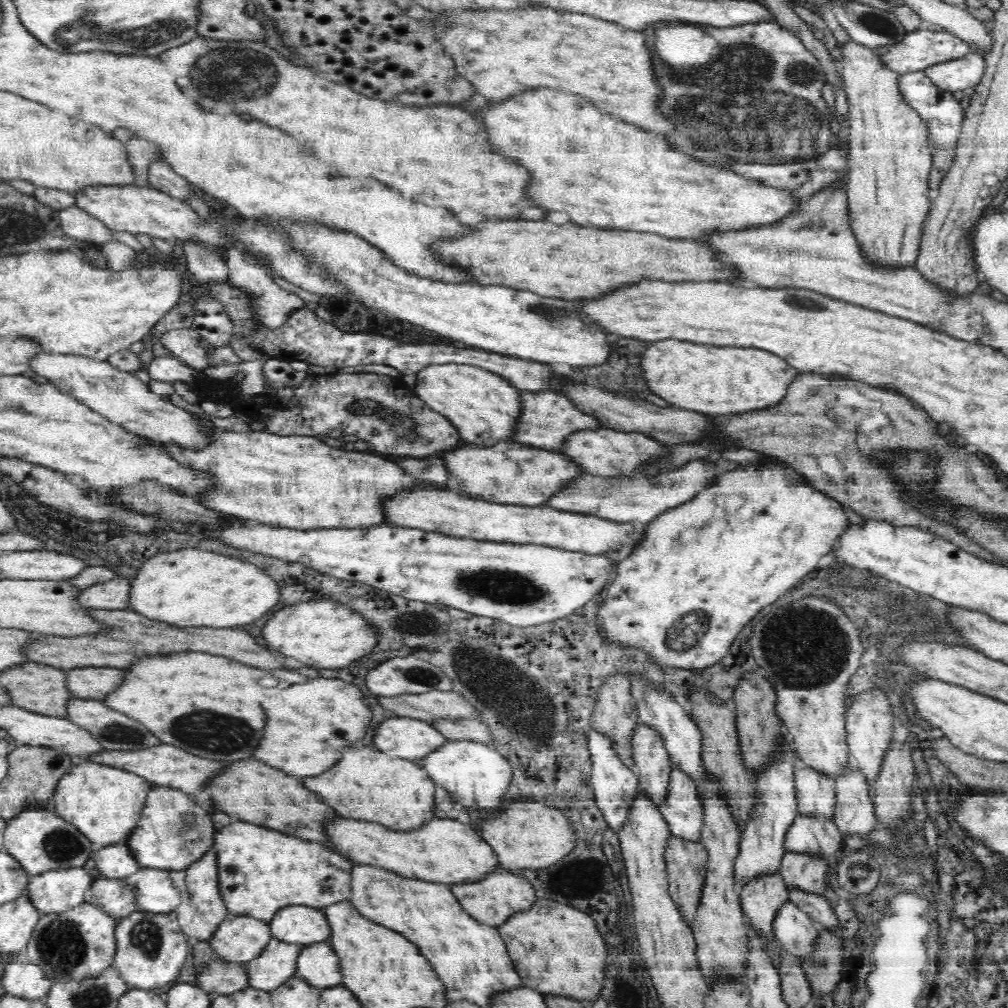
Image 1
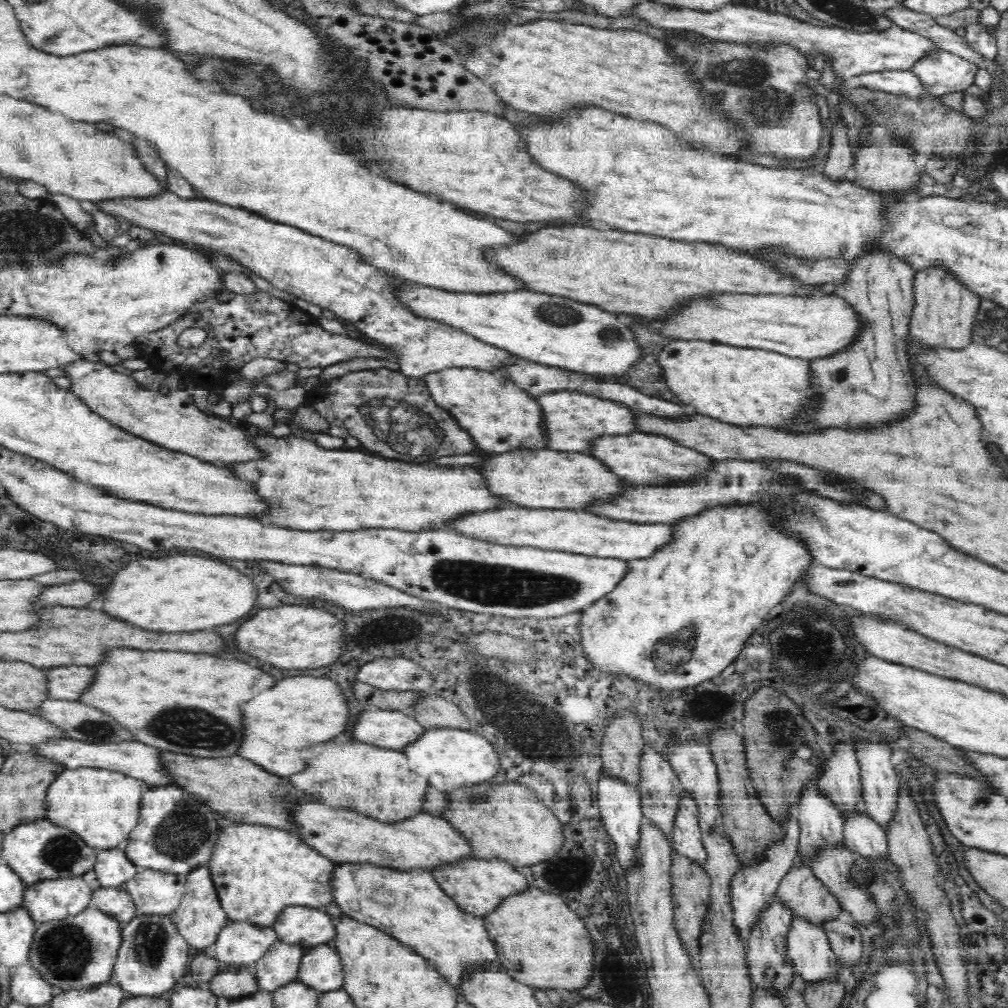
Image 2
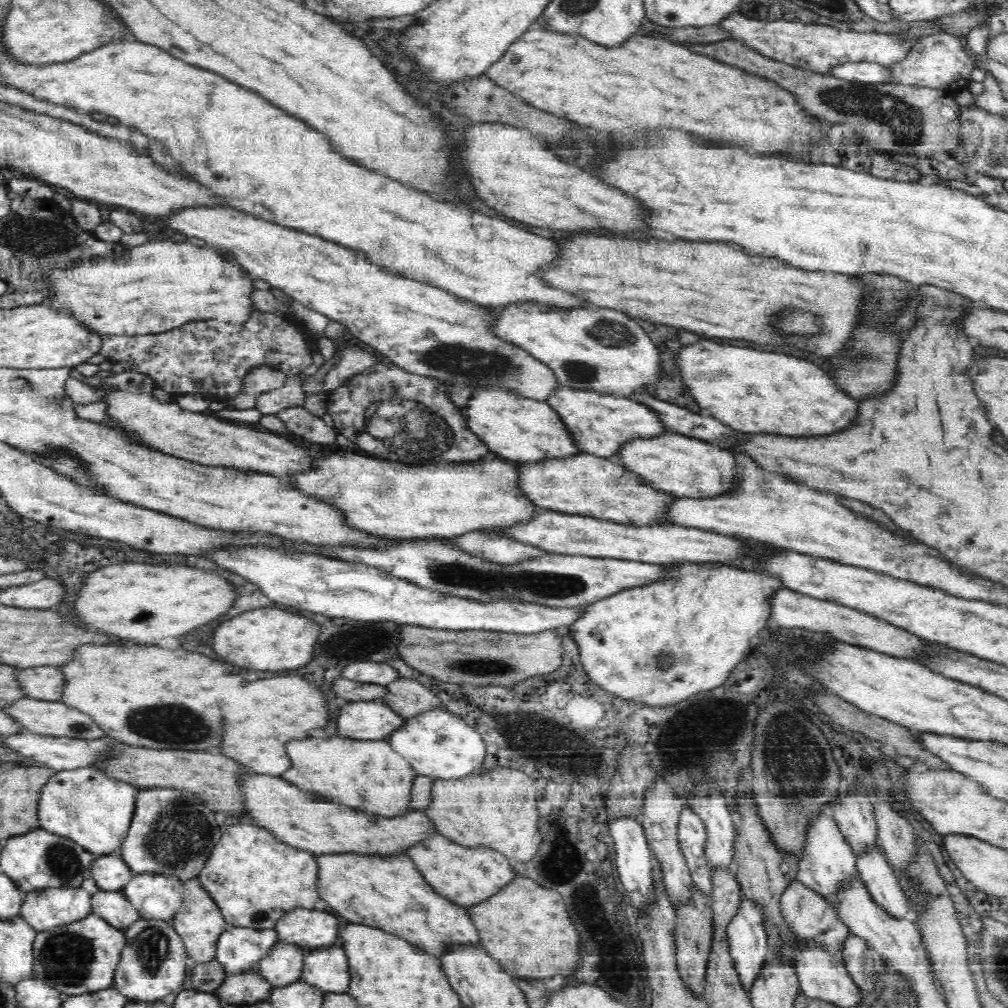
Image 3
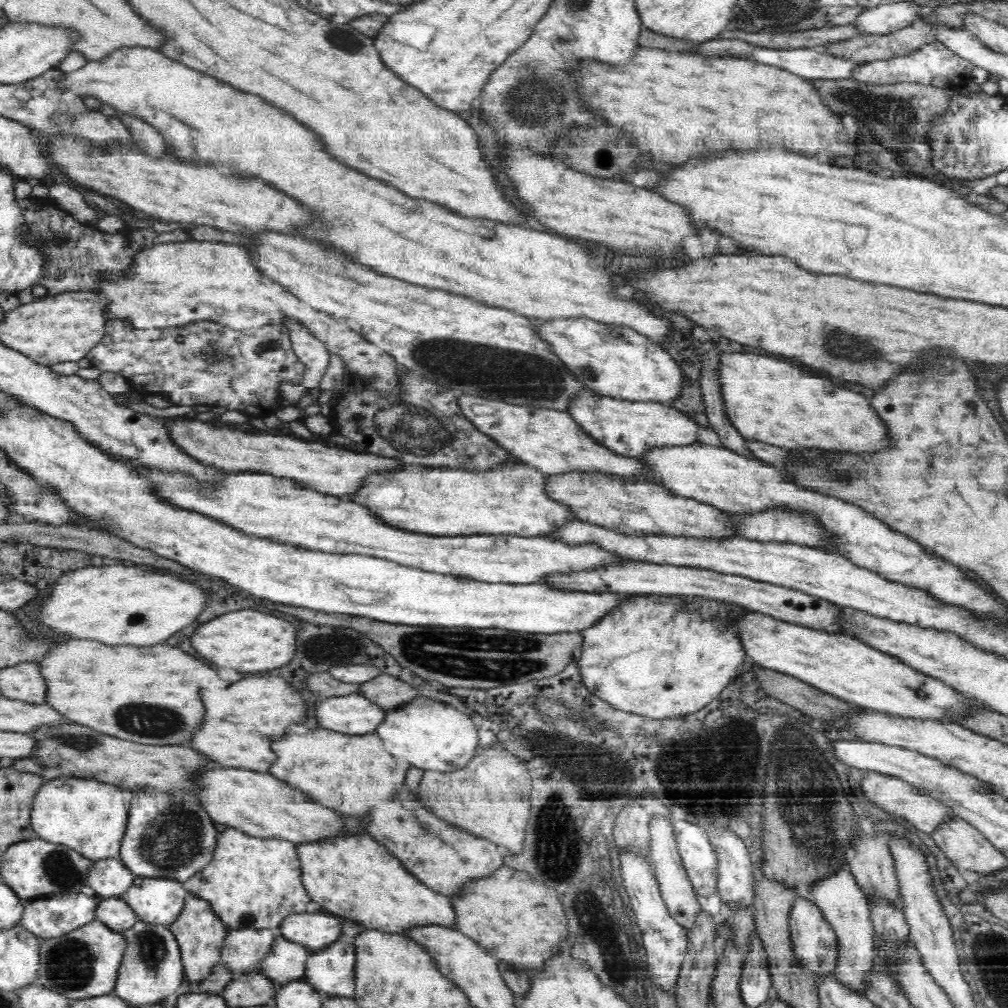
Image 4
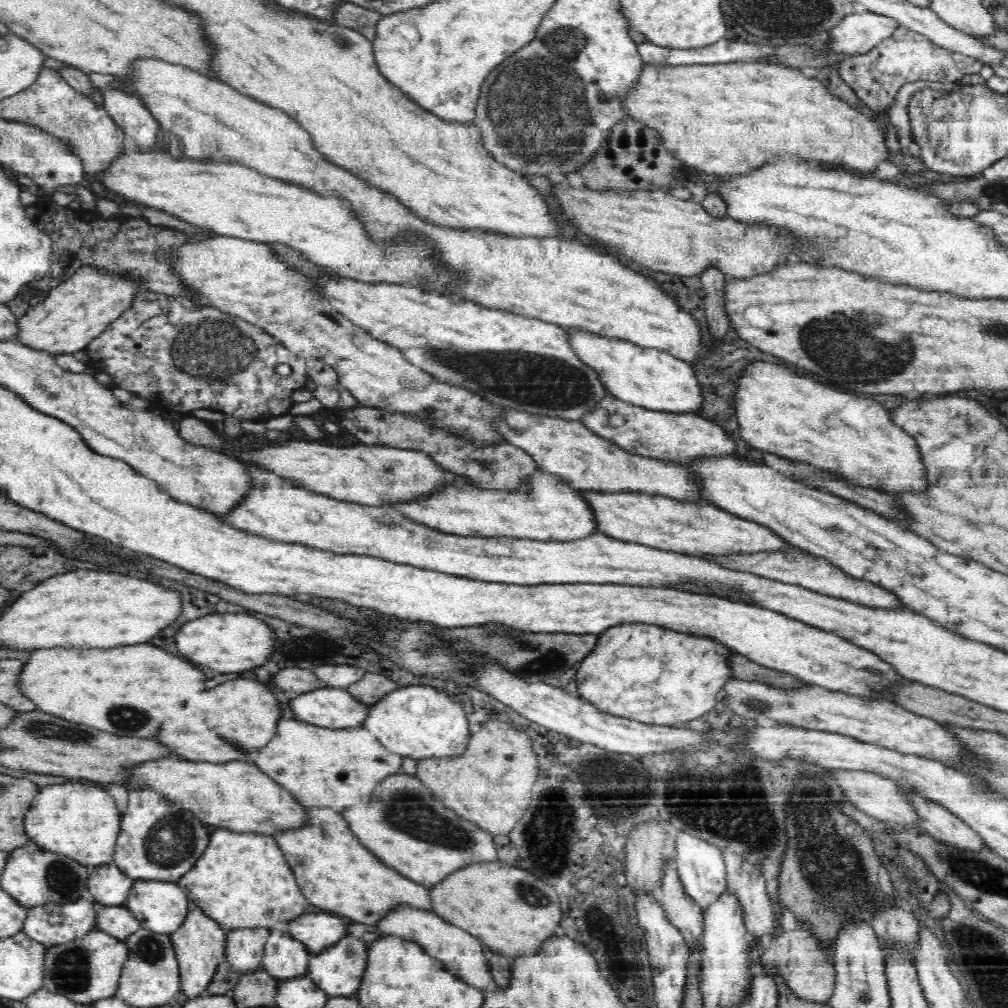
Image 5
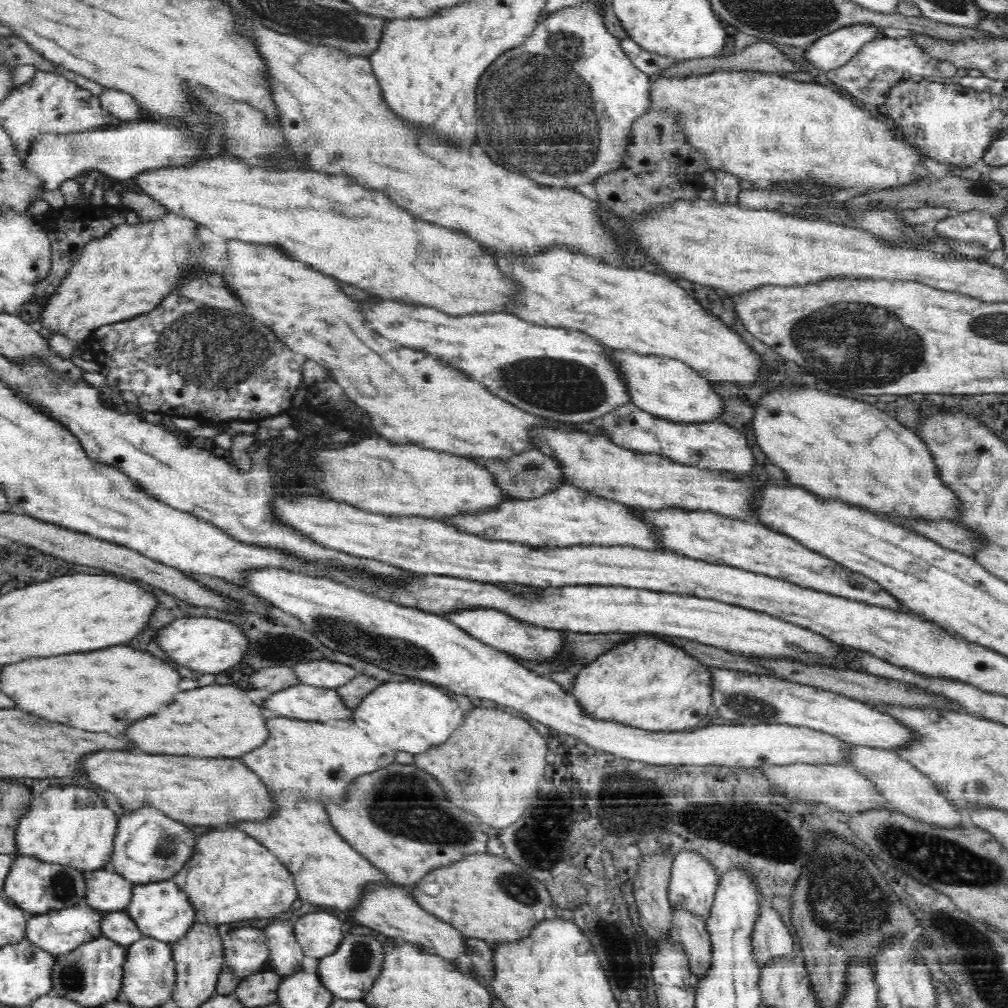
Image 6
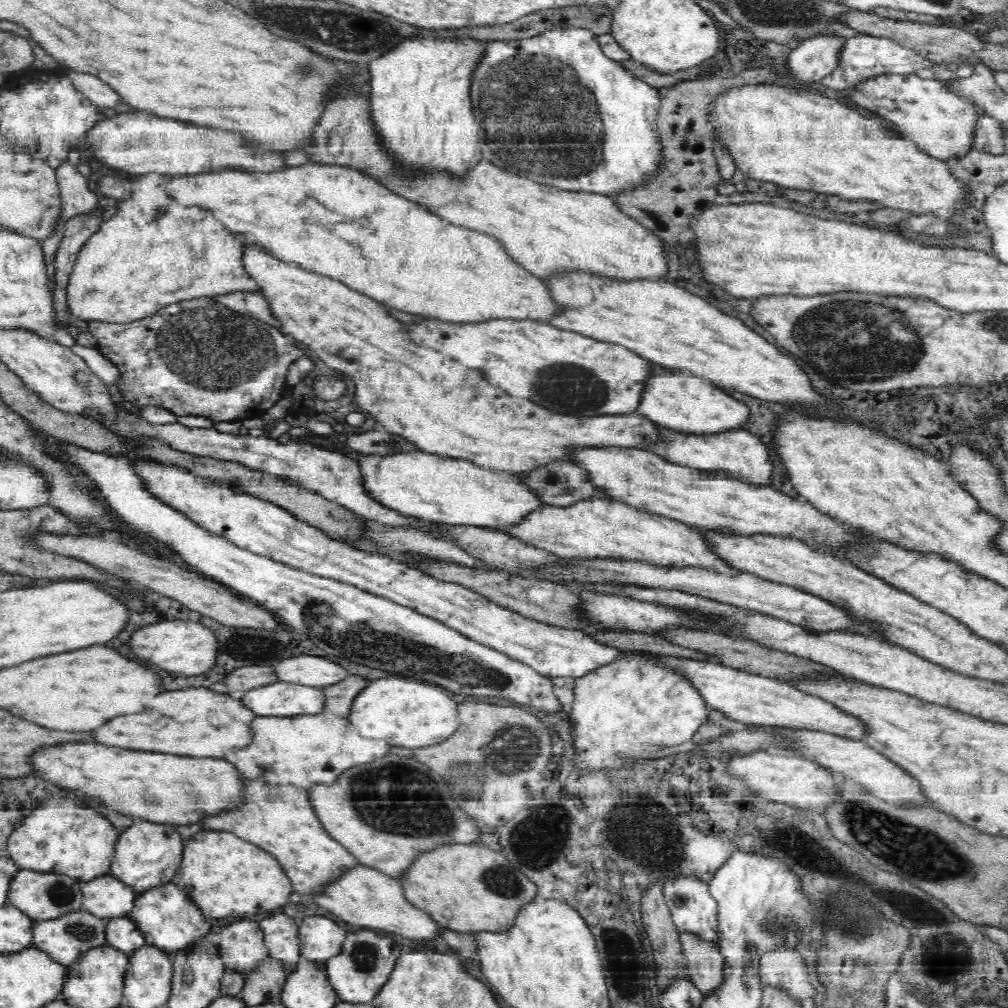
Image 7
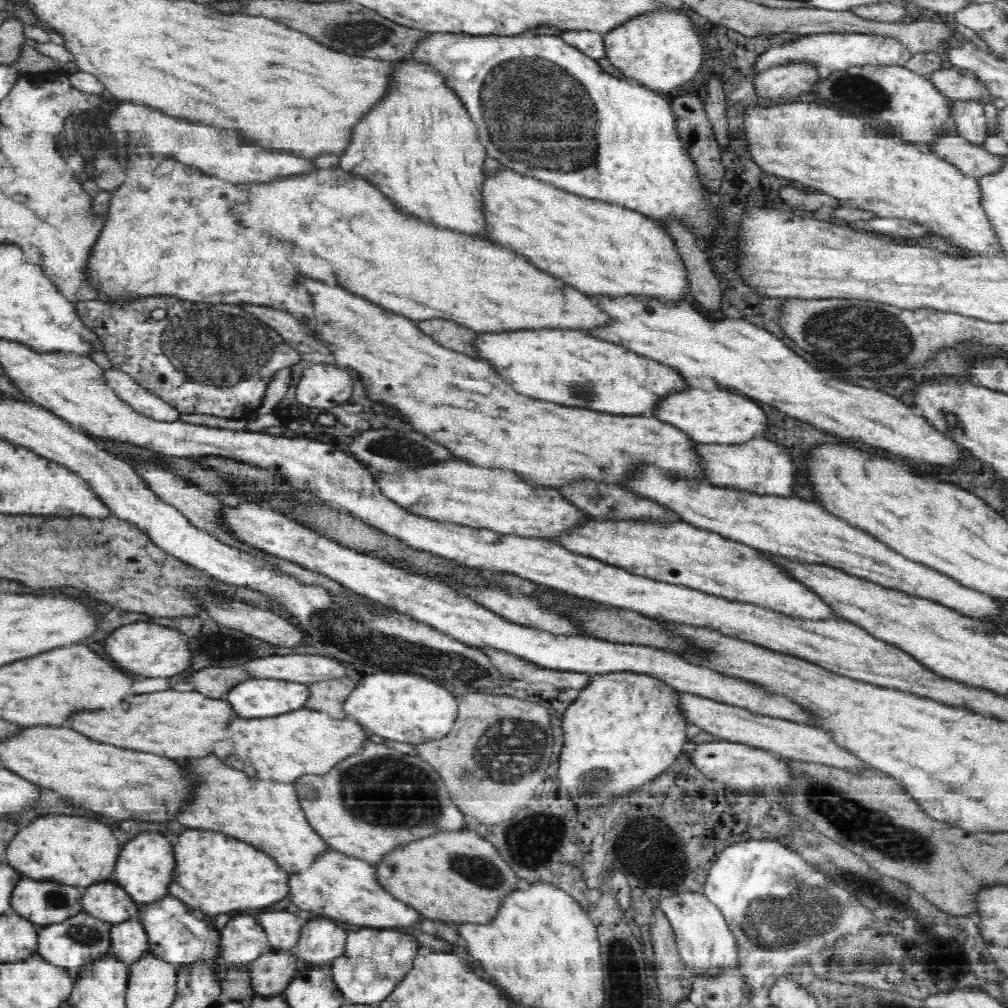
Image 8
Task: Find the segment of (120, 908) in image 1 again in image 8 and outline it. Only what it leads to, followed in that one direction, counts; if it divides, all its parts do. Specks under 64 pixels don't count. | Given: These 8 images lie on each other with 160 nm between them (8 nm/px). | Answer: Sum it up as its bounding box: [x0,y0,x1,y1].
[109,912,149,964]

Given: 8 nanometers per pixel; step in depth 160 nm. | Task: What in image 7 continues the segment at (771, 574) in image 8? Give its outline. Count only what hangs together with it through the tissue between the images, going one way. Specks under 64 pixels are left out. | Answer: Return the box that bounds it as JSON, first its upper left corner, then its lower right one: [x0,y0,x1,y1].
[484,496,727,570]

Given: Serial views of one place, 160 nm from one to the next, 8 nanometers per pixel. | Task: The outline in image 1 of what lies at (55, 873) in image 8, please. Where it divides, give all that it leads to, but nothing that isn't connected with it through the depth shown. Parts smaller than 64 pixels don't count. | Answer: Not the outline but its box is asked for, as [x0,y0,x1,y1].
[51,760,155,848]

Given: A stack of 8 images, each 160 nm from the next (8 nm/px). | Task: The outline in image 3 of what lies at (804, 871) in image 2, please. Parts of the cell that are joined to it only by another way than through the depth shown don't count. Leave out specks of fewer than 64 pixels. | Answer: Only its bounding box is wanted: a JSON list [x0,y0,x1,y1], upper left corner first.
[778,878,849,951]

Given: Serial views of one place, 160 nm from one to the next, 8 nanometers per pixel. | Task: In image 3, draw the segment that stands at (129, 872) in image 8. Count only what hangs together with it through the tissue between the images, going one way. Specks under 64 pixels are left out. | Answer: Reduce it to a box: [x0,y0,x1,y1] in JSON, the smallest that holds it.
[122,787,221,881]

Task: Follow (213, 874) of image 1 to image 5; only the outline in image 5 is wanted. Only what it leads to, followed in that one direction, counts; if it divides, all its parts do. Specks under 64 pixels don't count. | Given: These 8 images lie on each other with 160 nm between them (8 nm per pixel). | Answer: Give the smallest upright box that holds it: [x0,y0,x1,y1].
[170,901,227,998]

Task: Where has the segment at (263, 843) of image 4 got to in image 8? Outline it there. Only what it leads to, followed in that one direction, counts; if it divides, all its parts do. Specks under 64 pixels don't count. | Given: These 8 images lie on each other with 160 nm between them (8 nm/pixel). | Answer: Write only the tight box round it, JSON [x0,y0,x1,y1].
[167,830,290,916]

